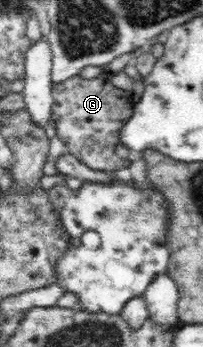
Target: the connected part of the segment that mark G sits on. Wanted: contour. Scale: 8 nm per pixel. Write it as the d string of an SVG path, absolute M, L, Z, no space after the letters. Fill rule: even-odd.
M103 71L93 79L85 79L76 74L65 81L54 83L52 95L52 120L57 136L71 155L95 171L115 172L130 166L130 149L118 140L118 131L129 118L131 95L127 90L121 91L111 83L108 71Z

